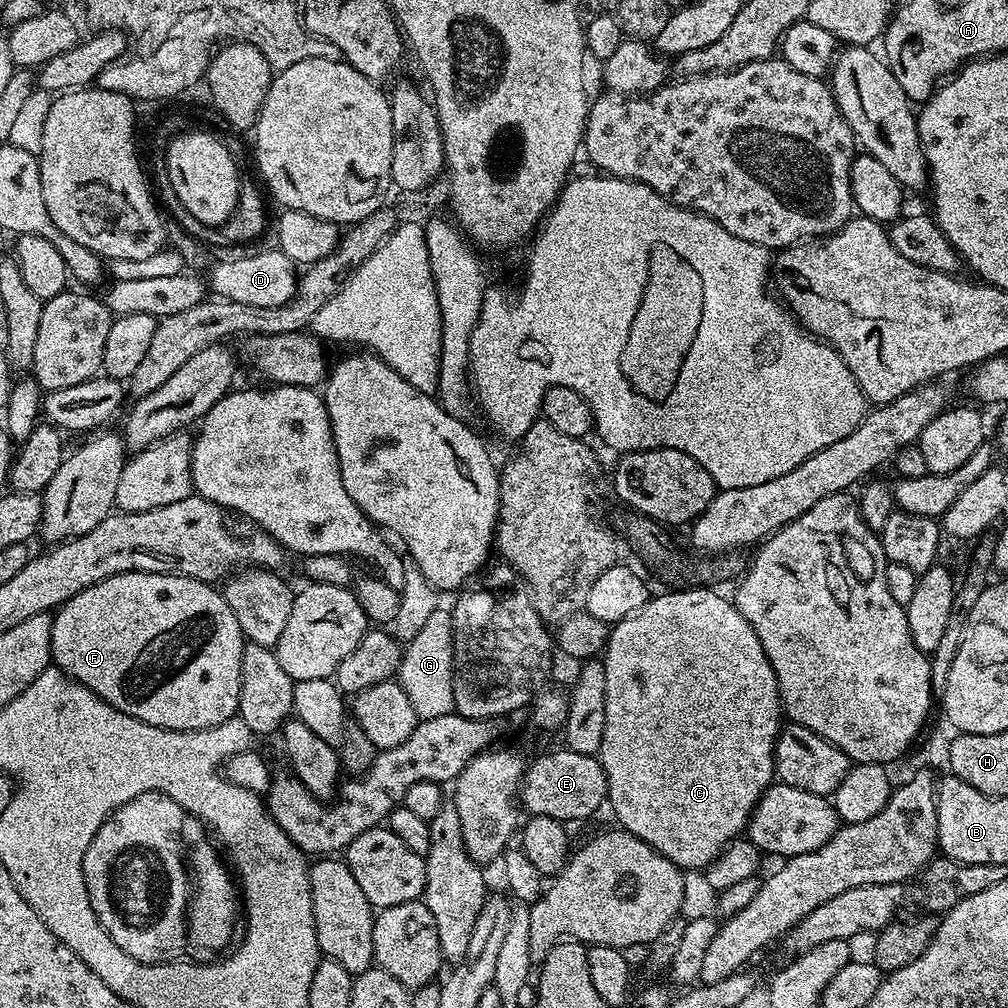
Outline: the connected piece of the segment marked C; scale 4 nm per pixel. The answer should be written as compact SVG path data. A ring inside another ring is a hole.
M684 588L681 592L664 592L661 596L653 595L637 612L632 613L631 616L627 616L625 620L620 620L617 624L611 625L608 633L608 646L602 653L602 663L606 670L606 730L602 730L602 746L598 753L598 759L602 770L606 774L606 782L608 783L607 803L610 805L610 808L612 804L612 812L616 815L617 822L620 823L617 825L623 831L642 838L642 842L646 842L654 850L658 850L666 858L670 858L670 862L677 864L681 870L689 870L688 868L707 869L708 865L712 863L712 860L720 856L720 853L747 829L748 820L752 816L753 810L756 809L756 803L762 798L762 794L773 783L774 777L776 776L776 740L780 736L782 727L780 687L776 681L774 670L762 650L762 642L758 642L758 634L754 634L750 622L746 622L746 618L742 618L742 614L729 597L727 600L726 597L719 596L718 593L711 592L708 588Z

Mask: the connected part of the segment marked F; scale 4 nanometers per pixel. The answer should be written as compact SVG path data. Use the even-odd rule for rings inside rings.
M127 572L111 576L82 590L76 596L71 596L52 616L52 664L55 667L61 668L69 678L98 694L98 698L102 698L110 706L122 710L122 714L130 714L150 726L175 732L197 732L203 728L213 728L237 715L240 667L245 643L242 630L238 626L238 618L234 618L230 606L213 585L203 584L189 576L174 576L170 572Z

